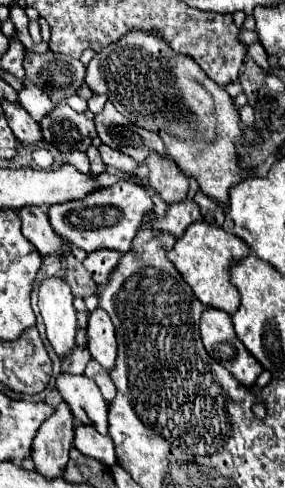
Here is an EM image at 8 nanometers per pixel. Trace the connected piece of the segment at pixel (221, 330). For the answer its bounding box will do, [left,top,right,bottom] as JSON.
[200,307,262,383]

